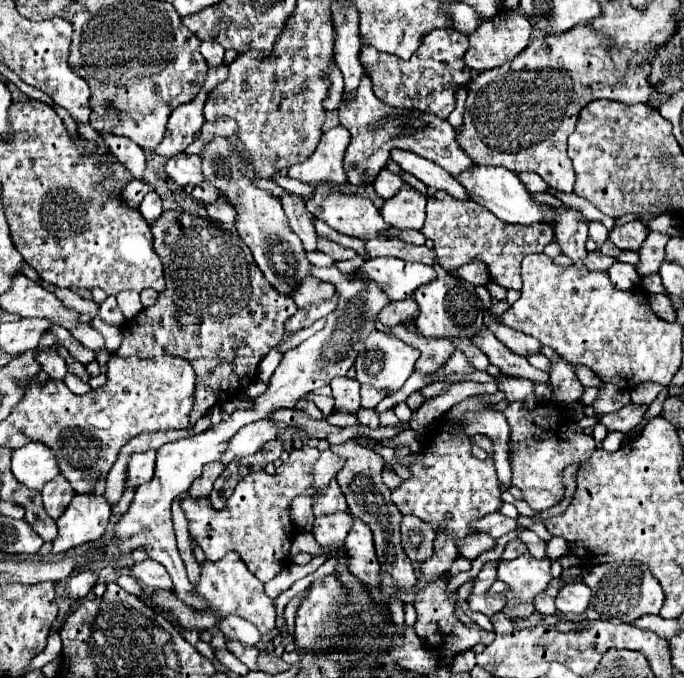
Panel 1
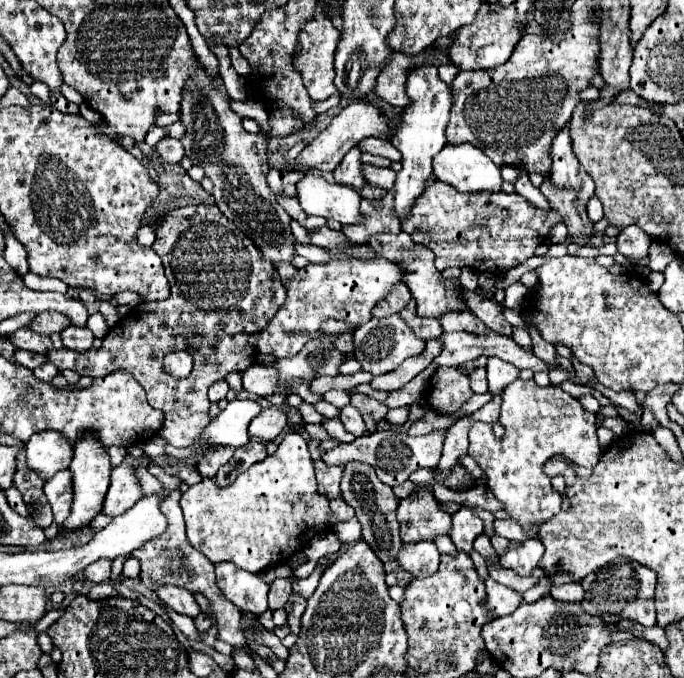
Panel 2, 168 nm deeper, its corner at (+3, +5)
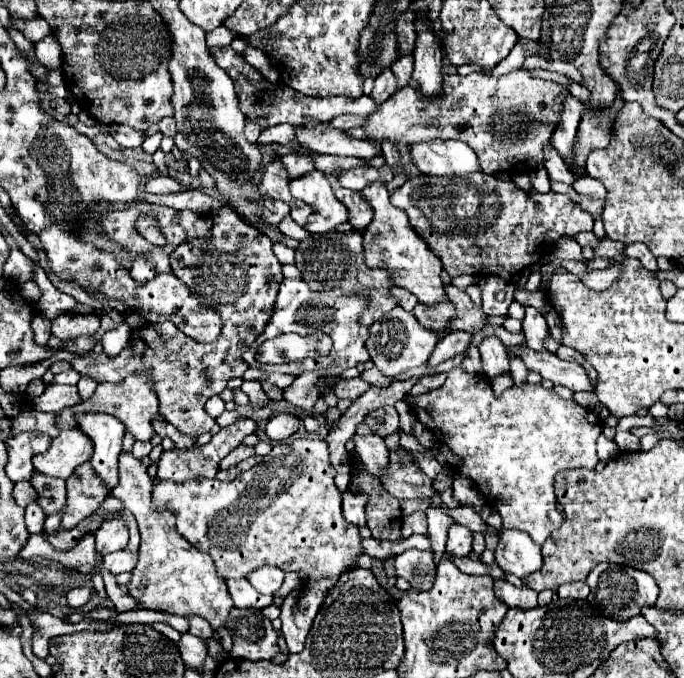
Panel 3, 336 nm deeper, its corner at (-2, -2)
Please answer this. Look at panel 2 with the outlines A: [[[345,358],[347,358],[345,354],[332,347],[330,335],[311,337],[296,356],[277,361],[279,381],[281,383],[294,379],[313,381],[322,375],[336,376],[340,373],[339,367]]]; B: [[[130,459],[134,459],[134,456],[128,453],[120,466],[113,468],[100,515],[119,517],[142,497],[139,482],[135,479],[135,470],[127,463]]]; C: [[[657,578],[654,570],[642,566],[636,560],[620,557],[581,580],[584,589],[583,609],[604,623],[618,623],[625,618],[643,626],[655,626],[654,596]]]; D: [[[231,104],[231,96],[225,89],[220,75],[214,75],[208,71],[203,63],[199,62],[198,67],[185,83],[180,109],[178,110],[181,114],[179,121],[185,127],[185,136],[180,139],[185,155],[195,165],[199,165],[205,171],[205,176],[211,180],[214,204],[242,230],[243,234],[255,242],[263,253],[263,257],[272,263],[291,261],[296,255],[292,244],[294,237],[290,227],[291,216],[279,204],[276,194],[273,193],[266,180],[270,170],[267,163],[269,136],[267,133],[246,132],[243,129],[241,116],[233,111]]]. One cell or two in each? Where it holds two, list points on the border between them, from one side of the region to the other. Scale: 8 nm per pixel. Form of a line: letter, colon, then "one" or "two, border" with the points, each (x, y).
A: one
B: one
C: one
D: one

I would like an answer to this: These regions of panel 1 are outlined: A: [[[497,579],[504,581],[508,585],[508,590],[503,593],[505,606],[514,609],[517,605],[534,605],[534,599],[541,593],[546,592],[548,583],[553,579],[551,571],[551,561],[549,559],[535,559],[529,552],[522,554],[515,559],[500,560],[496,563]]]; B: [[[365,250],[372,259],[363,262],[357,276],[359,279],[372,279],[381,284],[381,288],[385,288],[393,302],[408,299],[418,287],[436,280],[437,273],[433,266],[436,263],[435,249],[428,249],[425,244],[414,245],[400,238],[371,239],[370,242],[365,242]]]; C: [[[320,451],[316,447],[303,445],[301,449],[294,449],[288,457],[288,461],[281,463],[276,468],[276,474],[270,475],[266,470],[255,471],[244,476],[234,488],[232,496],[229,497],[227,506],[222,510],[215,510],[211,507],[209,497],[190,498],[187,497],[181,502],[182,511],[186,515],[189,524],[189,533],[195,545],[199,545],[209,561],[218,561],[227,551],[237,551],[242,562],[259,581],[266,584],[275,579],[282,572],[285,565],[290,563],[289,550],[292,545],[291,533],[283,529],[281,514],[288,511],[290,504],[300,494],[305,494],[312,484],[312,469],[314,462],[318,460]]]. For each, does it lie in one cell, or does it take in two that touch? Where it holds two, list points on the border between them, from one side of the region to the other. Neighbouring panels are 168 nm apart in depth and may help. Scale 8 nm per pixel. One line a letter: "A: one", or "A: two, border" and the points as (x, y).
A: one
B: two, border (372, 258), (375, 256), (394, 256), (404, 260), (424, 262), (432, 265)
C: one

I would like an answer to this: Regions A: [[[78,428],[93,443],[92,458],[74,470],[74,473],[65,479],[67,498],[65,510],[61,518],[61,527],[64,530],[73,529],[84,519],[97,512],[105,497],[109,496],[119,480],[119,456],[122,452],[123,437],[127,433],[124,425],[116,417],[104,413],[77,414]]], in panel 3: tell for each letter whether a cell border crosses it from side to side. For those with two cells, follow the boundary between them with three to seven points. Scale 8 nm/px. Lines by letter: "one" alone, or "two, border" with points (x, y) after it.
A: two, border (90, 462), (94, 474), (110, 492)

